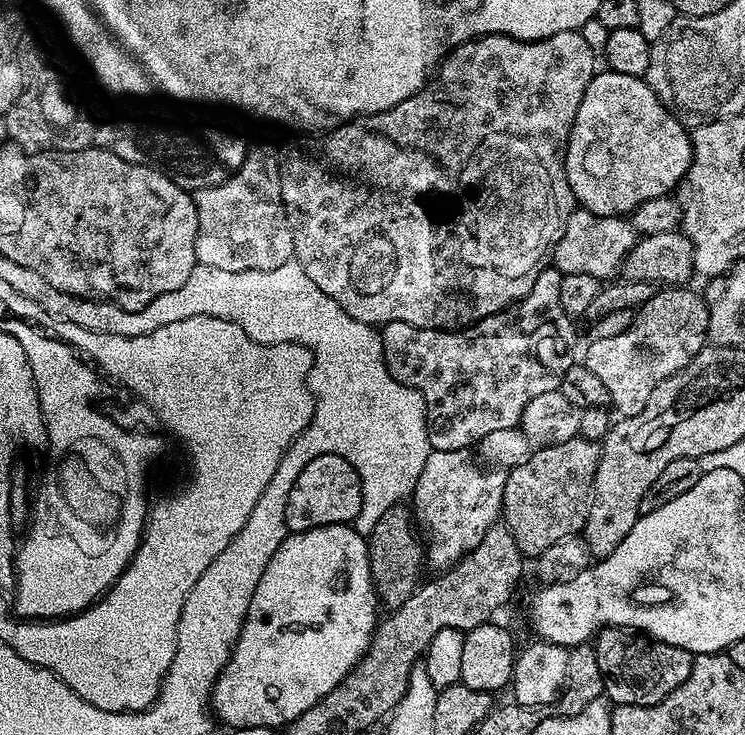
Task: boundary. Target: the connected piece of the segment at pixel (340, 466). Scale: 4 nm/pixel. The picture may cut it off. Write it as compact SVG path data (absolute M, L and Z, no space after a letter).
M319 456L298 474L298 482L294 482L294 490L290 490L290 502L286 502L286 526L292 534L335 524L352 526L361 510L362 486L354 468L340 456Z

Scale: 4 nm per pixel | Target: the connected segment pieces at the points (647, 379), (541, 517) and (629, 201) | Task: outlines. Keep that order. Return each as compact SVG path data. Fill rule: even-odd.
M668 286L663 290L657 291L655 295L653 295L651 300L647 300L646 303L642 306L642 311L633 319L630 327L625 330L622 334L615 336L614 338L606 338L605 340L597 340L595 339L592 342L592 345L588 348L588 353L585 354L584 360L582 360L583 367L586 367L590 370L590 374L594 374L595 377L602 382L602 386L606 386L606 390L608 391L608 398L611 404L611 407L614 409L617 408L618 411L621 412L624 416L636 416L639 417L644 407L647 406L648 403L652 400L652 395L656 392L656 387L659 384L664 384L667 382L671 376L676 376L680 371L683 370L684 367L687 366L688 363L691 362L692 359L695 358L696 355L699 354L700 351L704 348L704 340L709 339L708 334L708 301L705 299L703 295L700 296L696 292L691 292L691 287L688 286Z
M577 438L535 455L504 476L502 524L510 530L521 556L539 558L555 544L583 533L600 454L599 447Z
M611 70L597 71L593 76L590 86L586 86L586 94L582 94L582 106L578 106L578 114L574 114L574 126L568 135L568 148L564 151L564 169L570 182L570 190L574 194L577 205L593 212L599 216L627 217L642 206L644 202L650 202L652 198L662 198L663 196L675 193L680 187L680 181L688 172L688 167L692 161L692 137L689 129L679 120L671 110L660 101L658 94L650 87L647 80L639 76L630 74L618 74Z

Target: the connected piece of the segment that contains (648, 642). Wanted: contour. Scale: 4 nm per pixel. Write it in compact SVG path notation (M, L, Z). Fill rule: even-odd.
M608 630L594 644L598 658L598 670L602 670L602 678L604 679L604 696L613 705L654 706L658 702L662 702L675 688L680 688L690 678L694 659L693 653L682 650L678 646L663 644L660 640L651 638L631 640L628 636L631 635L620 630Z

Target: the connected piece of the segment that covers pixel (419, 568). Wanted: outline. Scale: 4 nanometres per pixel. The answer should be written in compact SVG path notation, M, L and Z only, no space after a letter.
M404 506L393 508L374 528L372 535L367 537L367 542L370 574L376 599L383 607L384 604L388 607L389 613L394 613L402 606L406 606L406 602L416 593L417 588L421 587L425 579L423 576L424 568L426 569L426 548L414 523L413 513Z

